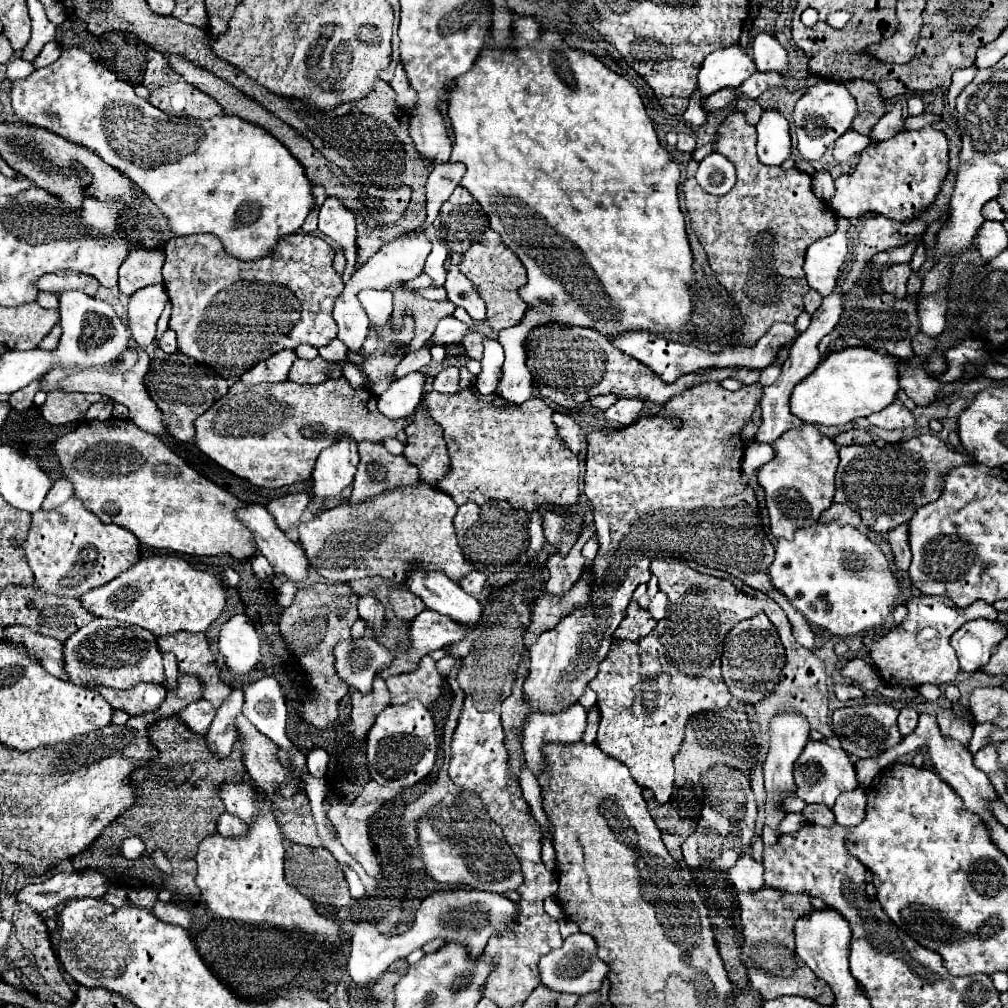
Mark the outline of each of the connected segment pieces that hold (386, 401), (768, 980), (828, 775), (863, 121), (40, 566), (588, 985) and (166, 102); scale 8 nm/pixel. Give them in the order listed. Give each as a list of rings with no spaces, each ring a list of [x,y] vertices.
[[[421,372],[407,374],[391,382],[391,386],[377,396],[379,412],[383,412],[383,416],[387,416],[389,420],[411,418],[417,404],[423,398],[425,382],[427,382],[427,376]]]
[[[763,886],[759,892],[741,892],[739,900],[739,914],[741,914],[741,928],[743,928],[743,944],[739,952],[739,960],[747,968],[747,978],[753,988],[759,990],[763,1000],[773,1000],[779,996],[803,996],[811,998],[819,1004],[831,1004],[825,1000],[831,994],[831,988],[817,980],[811,968],[799,960],[795,954],[795,940],[793,940],[793,924],[797,916],[811,912],[811,898],[807,894],[783,894],[771,886]]]
[[[809,740],[807,748],[797,758],[793,768],[793,778],[795,778],[797,798],[801,798],[805,804],[825,804],[829,808],[835,804],[841,792],[857,788],[855,768],[849,760],[849,754],[843,752],[841,748],[831,748],[827,742],[815,742],[815,740]]]
[[[849,80],[845,82],[847,90],[857,102],[857,116],[851,122],[851,130],[859,134],[869,134],[875,122],[885,114],[885,100],[879,96],[879,90],[873,84],[863,80]]]
[[[75,496],[53,510],[37,510],[33,514],[23,548],[37,584],[45,592],[71,598],[81,598],[91,588],[111,582],[139,560],[139,540],[135,534],[101,522]]]
[[[583,932],[567,936],[561,948],[557,948],[549,954],[543,954],[539,960],[539,976],[541,976],[543,986],[547,986],[549,990],[555,990],[555,992],[571,992],[577,996],[597,990],[607,972],[609,972],[609,966],[603,960],[599,960],[595,940]]]
[[[149,50],[147,54],[147,70],[145,70],[145,78],[143,78],[143,86],[149,90],[149,102],[167,112],[167,114],[177,114],[177,116],[193,116],[193,118],[211,118],[217,114],[223,114],[223,108],[205,92],[201,92],[199,88],[195,88],[193,84],[187,84],[185,78],[181,74],[177,74],[169,62],[165,60],[165,56],[157,50]]]

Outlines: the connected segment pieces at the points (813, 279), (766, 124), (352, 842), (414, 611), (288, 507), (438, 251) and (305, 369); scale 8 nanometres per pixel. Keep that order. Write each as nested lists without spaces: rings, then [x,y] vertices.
[[[839,218],[837,232],[817,240],[807,250],[805,274],[811,290],[817,290],[821,296],[829,296],[835,290],[839,270],[847,256],[847,220]]]
[[[765,108],[757,122],[757,156],[765,166],[781,166],[791,154],[789,122],[775,110]]]
[[[343,820],[339,826],[339,836],[343,846],[347,848],[347,852],[365,868],[365,872],[373,878],[381,878],[381,874],[377,874],[377,856],[369,838],[369,826],[367,822],[359,822],[359,820]]]
[[[407,588],[391,590],[389,602],[391,602],[395,614],[397,614],[401,620],[411,620],[411,618],[415,618],[419,612],[425,610],[425,604],[423,604],[417,596],[413,596]]]
[[[301,492],[301,494],[289,494],[289,496],[283,496],[279,500],[273,500],[269,502],[267,510],[273,514],[277,526],[281,530],[287,530],[291,526],[297,526],[303,510],[307,508],[311,496],[307,492]]]
[[[431,224],[425,226],[425,232],[433,242],[433,250],[431,250],[431,254],[427,258],[427,264],[425,264],[425,274],[433,280],[433,288],[443,288],[445,278],[447,278],[447,272],[445,272],[447,246],[437,238],[437,232],[435,232],[435,228]]]
[[[321,356],[313,360],[295,360],[295,364],[289,370],[289,380],[295,384],[321,384],[331,378],[341,378],[343,368],[335,362],[327,362]]]

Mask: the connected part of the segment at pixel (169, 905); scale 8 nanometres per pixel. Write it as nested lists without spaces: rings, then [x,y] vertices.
[[[155,902],[153,906],[155,916],[159,916],[159,920],[169,922],[169,924],[177,924],[181,928],[189,928],[191,926],[191,914],[179,906],[175,906],[173,902]]]

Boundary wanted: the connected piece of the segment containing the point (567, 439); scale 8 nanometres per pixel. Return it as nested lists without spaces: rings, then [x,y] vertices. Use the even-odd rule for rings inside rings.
[[[555,412],[555,414],[553,414],[553,424],[555,424],[555,428],[557,428],[557,436],[561,438],[561,442],[563,442],[573,454],[579,454],[579,448],[581,448],[579,424],[577,424],[569,414],[561,414],[561,412]]]

